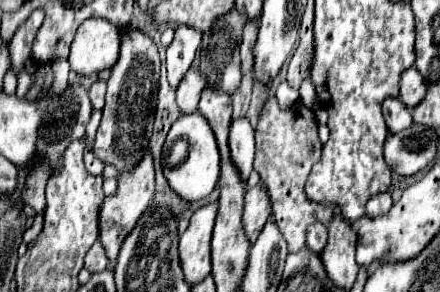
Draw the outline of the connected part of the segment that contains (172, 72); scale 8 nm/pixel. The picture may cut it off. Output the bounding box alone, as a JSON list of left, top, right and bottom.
[166,25,202,89]

